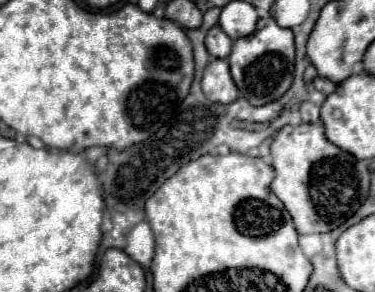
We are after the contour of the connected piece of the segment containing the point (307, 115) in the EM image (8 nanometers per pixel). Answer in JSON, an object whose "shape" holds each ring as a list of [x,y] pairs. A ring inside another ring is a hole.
{"shape":[[[306,101],[300,105],[300,113],[302,113],[302,121],[304,123],[320,123],[320,107]]]}

